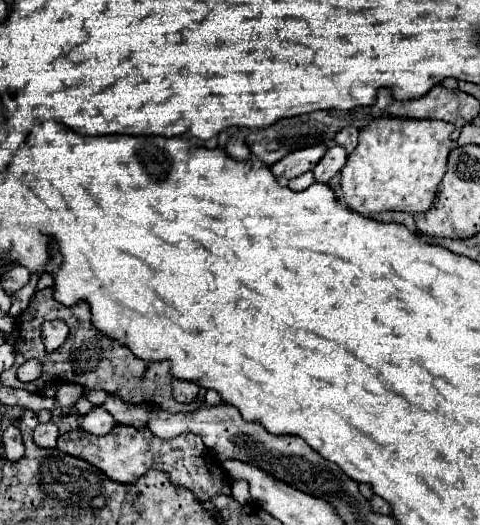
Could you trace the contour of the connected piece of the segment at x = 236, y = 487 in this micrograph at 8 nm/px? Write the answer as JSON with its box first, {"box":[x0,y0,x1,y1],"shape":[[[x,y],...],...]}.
{"box":[231,481,251,503],"shape":[[[235,481],[231,485],[231,495],[239,501],[239,503],[249,503],[251,495],[249,495],[249,485],[245,481]]]}

